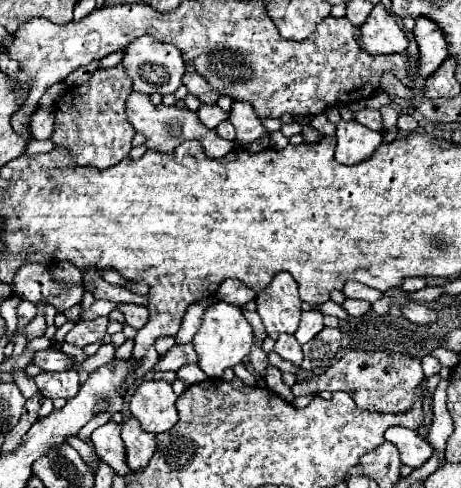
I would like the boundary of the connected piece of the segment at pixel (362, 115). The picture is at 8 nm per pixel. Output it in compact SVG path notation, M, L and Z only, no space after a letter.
M361 109L357 113L353 113L353 119L361 125L365 125L367 129L373 129L373 131L381 131L383 127L383 119L381 119L381 113L377 109Z

